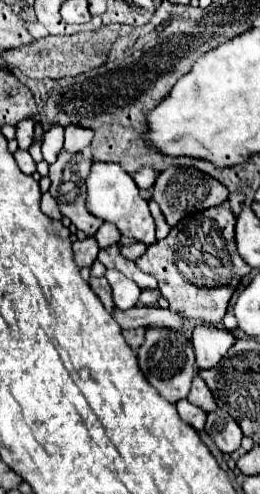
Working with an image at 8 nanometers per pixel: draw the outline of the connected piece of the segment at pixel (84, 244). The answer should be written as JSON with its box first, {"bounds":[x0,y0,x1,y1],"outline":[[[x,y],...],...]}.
{"bounds":[72,237,100,267],"outline":[[[86,237],[84,241],[76,241],[72,245],[72,249],[74,249],[74,259],[76,259],[76,263],[80,267],[90,267],[96,261],[98,251],[100,251],[100,247],[98,247],[94,237]]]}

